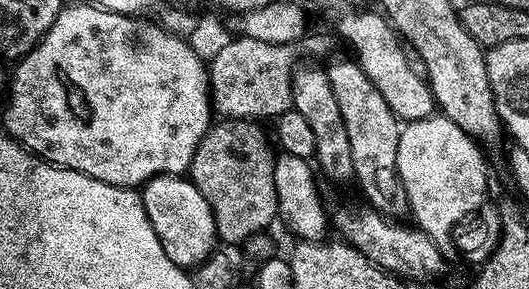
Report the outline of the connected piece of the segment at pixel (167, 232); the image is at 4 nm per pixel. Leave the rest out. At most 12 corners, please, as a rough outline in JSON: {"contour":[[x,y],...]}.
{"contour":[[185,175],[141,185],[164,254],[193,270],[218,231],[204,194]]}

